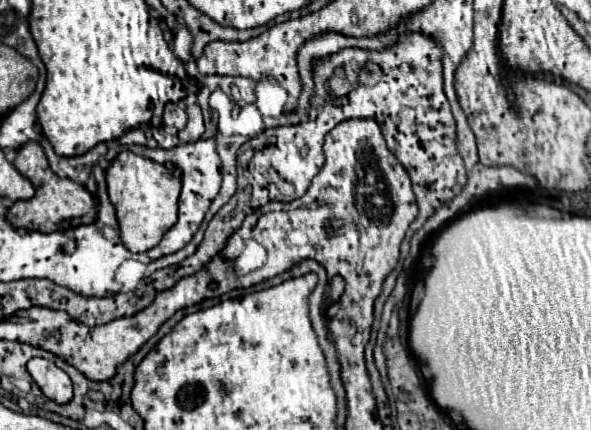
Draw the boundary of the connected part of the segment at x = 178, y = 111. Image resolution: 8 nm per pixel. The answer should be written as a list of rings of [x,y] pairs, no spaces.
[[[168,103],[164,107],[164,123],[176,129],[182,129],[186,125],[186,111],[182,107],[178,107],[176,103]]]

